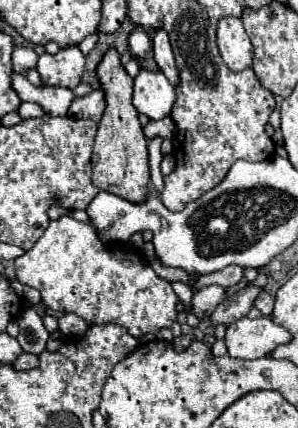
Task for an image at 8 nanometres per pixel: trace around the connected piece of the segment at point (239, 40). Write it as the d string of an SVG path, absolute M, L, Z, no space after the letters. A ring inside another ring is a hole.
M222 17L216 33L218 49L232 71L244 71L252 65L252 43L238 17Z

